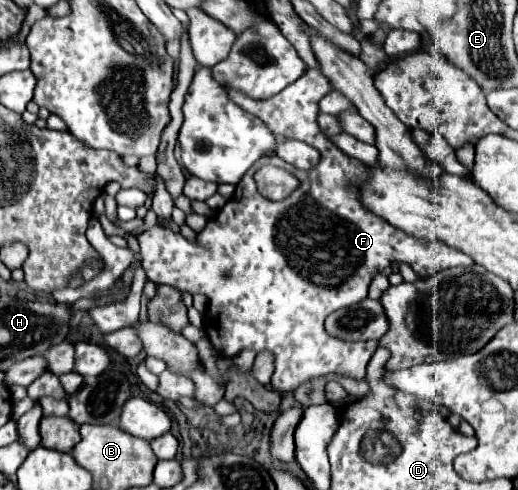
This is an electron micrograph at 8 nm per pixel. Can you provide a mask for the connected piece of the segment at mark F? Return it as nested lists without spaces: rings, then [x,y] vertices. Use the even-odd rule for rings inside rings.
[[[307,69],[295,83],[287,85],[283,91],[269,99],[251,99],[245,93],[225,87],[229,99],[233,99],[239,107],[245,111],[257,115],[263,119],[273,135],[285,135],[289,139],[305,141],[311,147],[315,147],[321,153],[321,161],[311,171],[295,169],[293,165],[285,163],[279,157],[265,157],[259,159],[237,183],[233,197],[225,203],[225,207],[207,221],[205,229],[197,233],[195,241],[185,239],[181,233],[173,233],[169,228],[159,225],[143,231],[139,239],[141,257],[143,257],[143,269],[147,273],[147,279],[161,285],[177,287],[179,291],[195,291],[209,299],[209,307],[203,315],[203,329],[209,333],[209,341],[201,337],[195,347],[199,351],[199,359],[209,375],[217,375],[215,359],[217,353],[221,357],[237,357],[241,351],[251,349],[255,353],[269,351],[275,357],[275,375],[273,375],[273,387],[281,391],[293,391],[301,383],[325,377],[325,373],[343,373],[353,379],[363,379],[367,371],[367,363],[373,357],[373,351],[377,349],[377,341],[369,343],[345,343],[341,339],[333,339],[323,329],[323,321],[329,313],[341,307],[349,307],[351,303],[359,303],[367,297],[369,283],[373,279],[373,273],[377,275],[385,267],[389,267],[395,261],[405,261],[411,265],[411,269],[419,277],[429,277],[433,273],[441,273],[451,267],[459,265],[471,265],[473,259],[457,249],[451,249],[439,241],[423,241],[415,239],[395,227],[391,227],[385,219],[369,213],[361,207],[357,199],[357,191],[347,183],[347,179],[365,177],[367,171],[361,165],[359,159],[347,157],[343,151],[339,151],[319,129],[317,115],[319,115],[319,99],[327,95],[333,87],[329,87],[329,81],[321,71]],[[263,165],[277,165],[287,169],[299,179],[299,187],[289,195],[289,199],[283,201],[269,201],[257,191],[255,185],[255,171]]]

